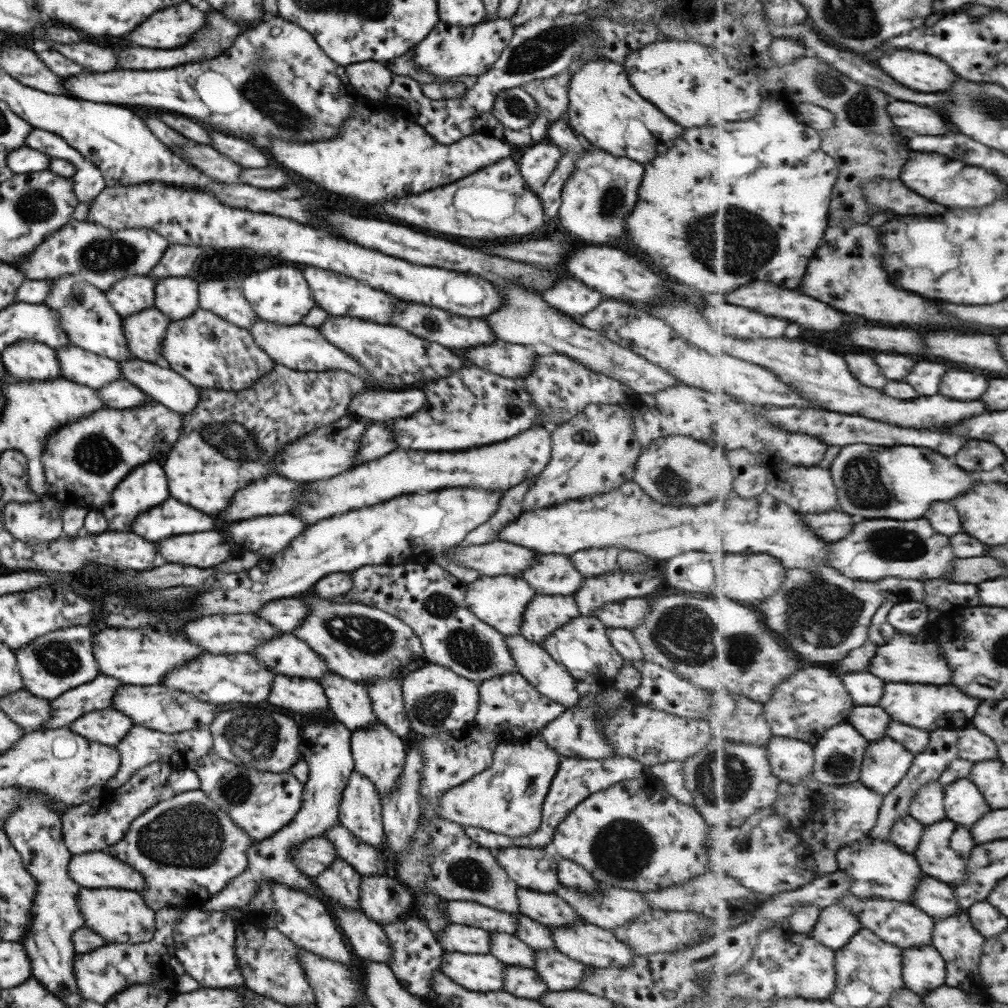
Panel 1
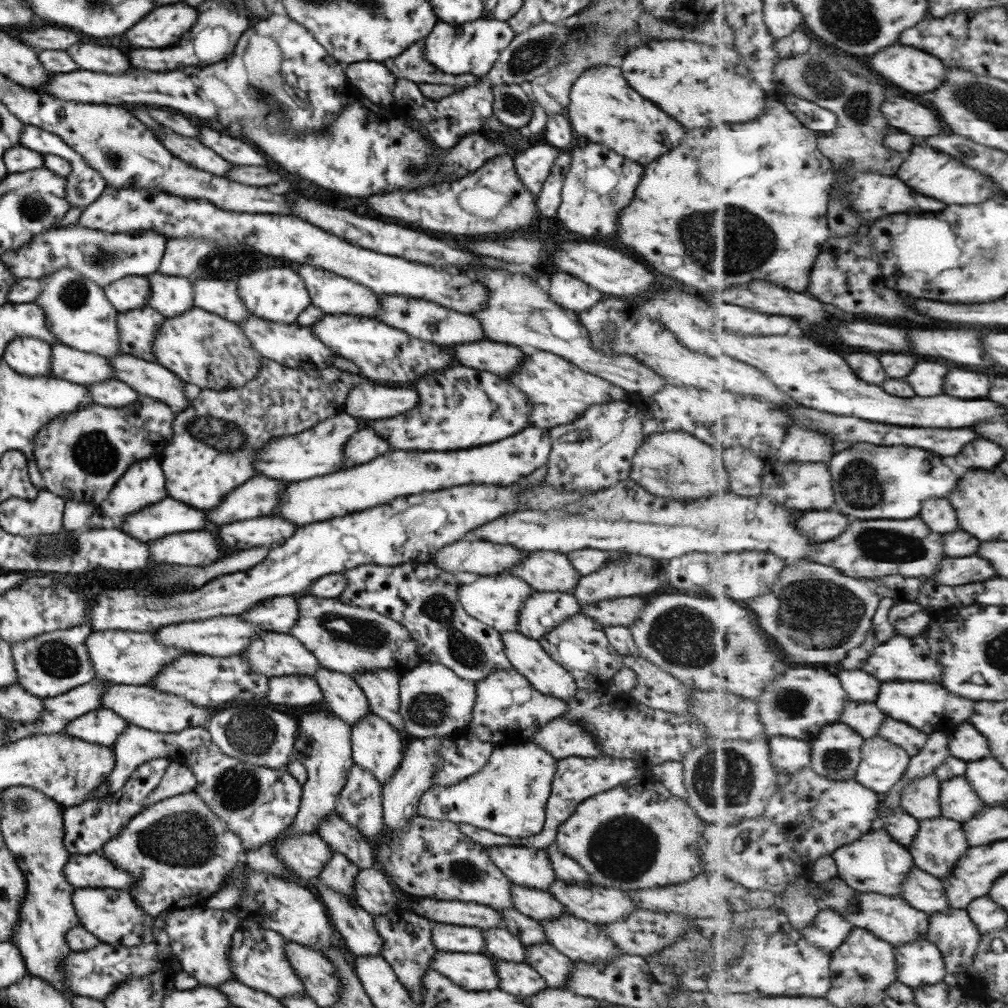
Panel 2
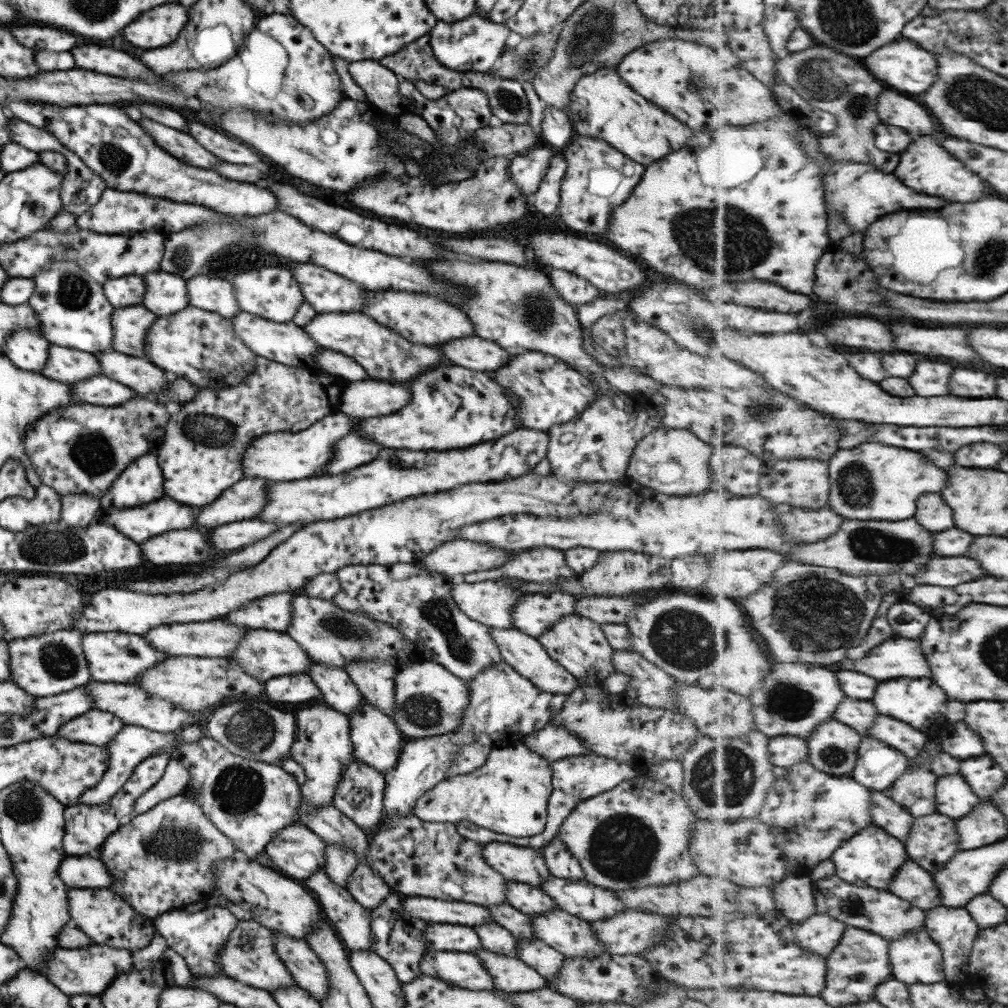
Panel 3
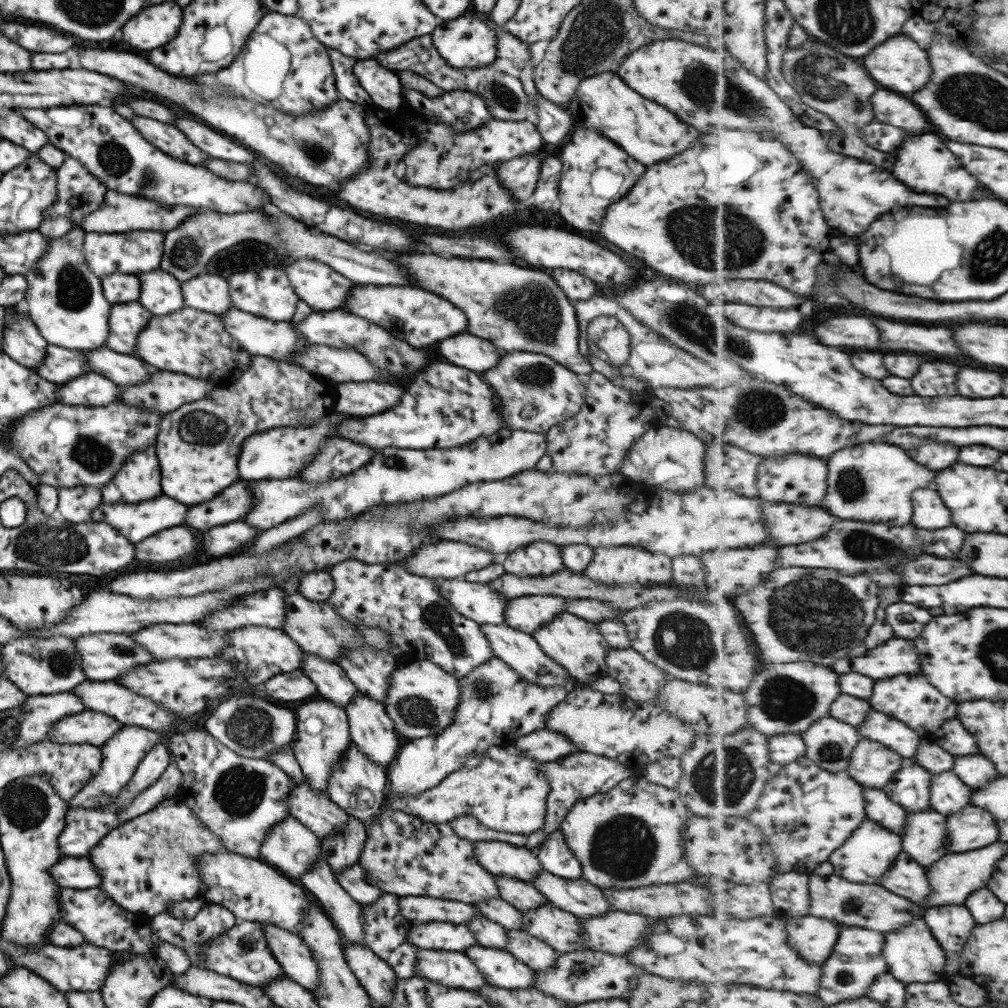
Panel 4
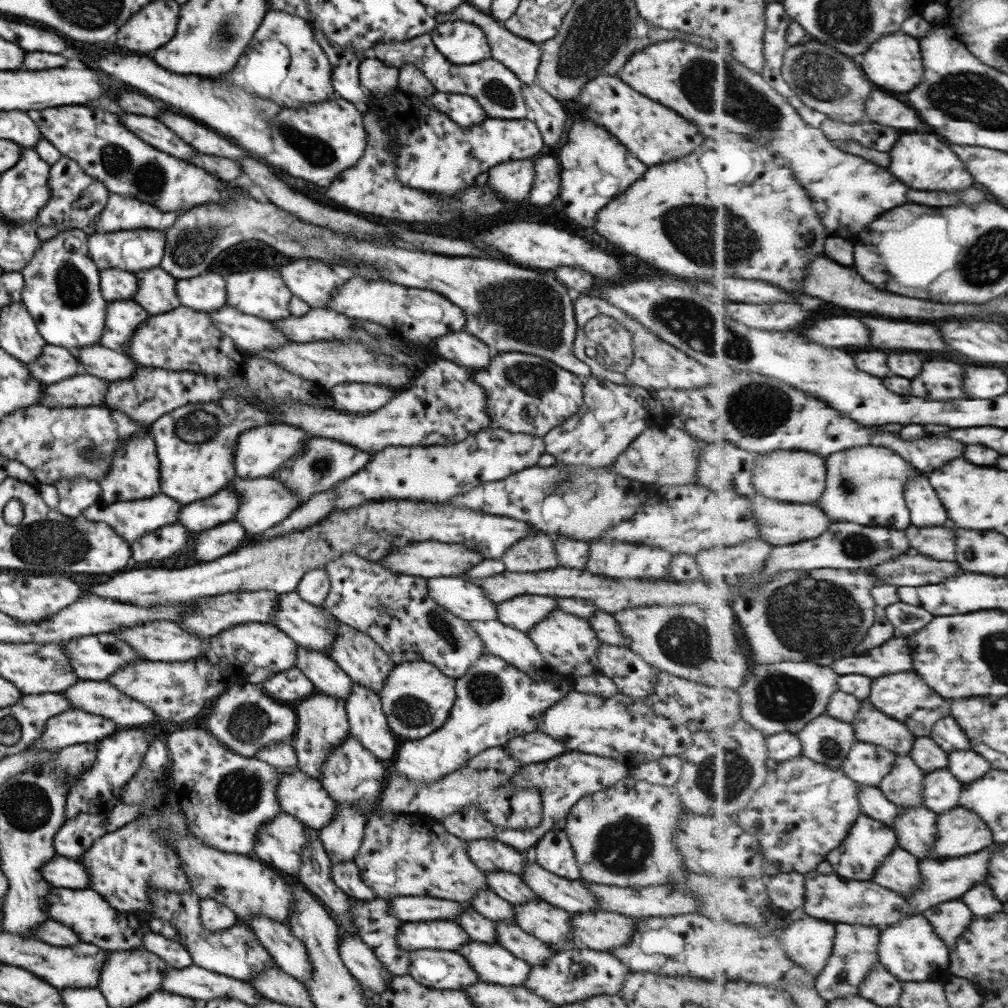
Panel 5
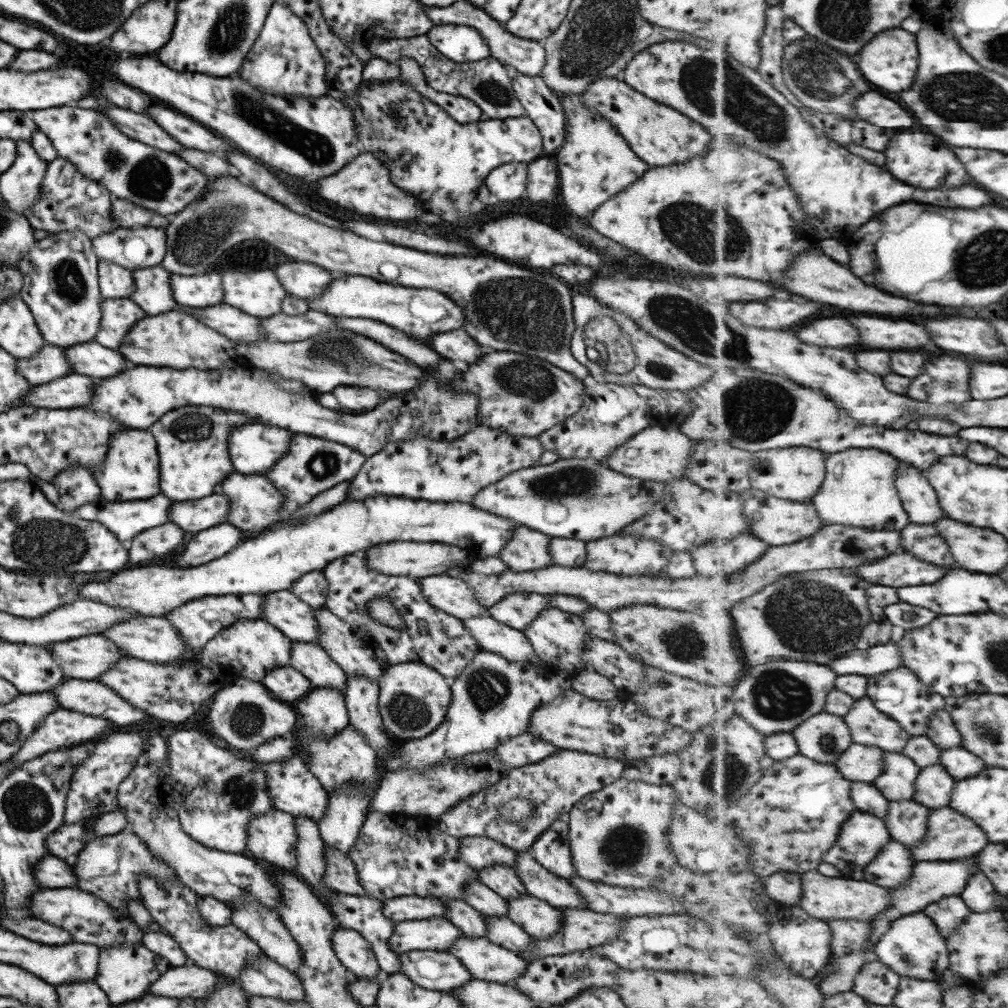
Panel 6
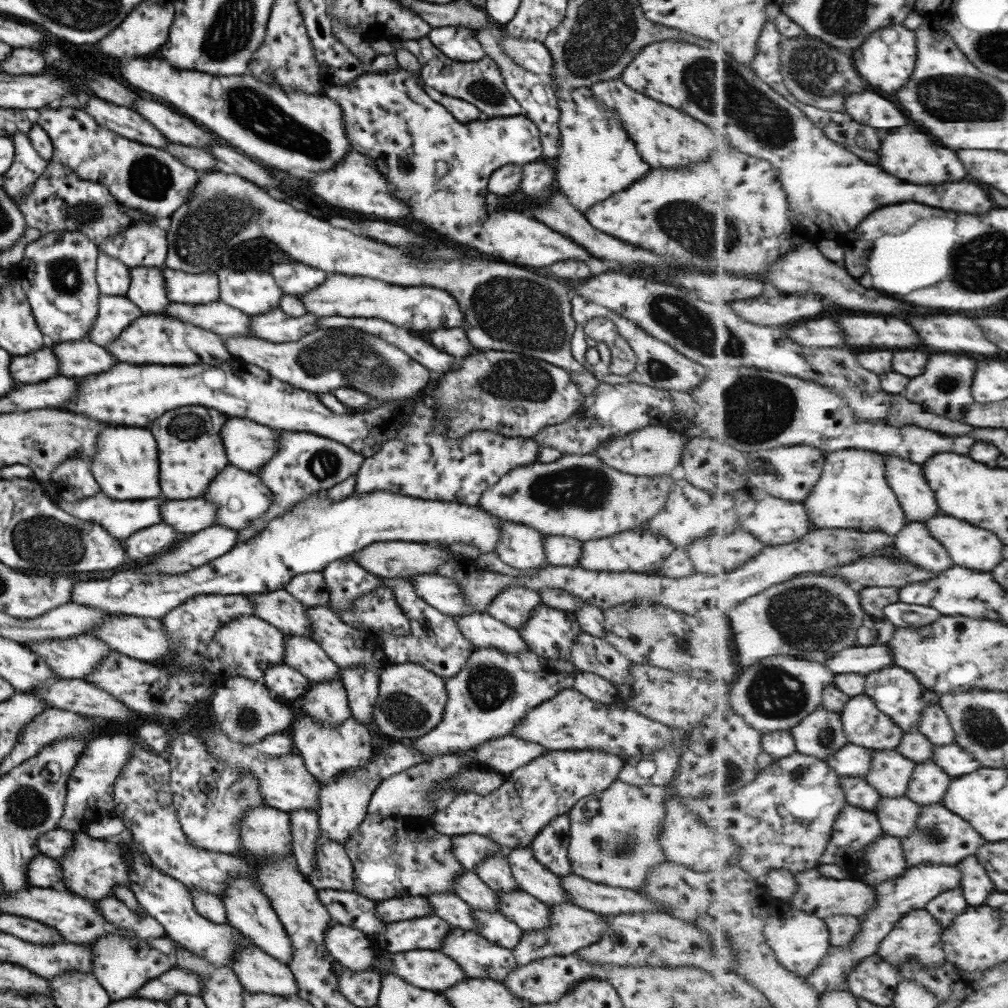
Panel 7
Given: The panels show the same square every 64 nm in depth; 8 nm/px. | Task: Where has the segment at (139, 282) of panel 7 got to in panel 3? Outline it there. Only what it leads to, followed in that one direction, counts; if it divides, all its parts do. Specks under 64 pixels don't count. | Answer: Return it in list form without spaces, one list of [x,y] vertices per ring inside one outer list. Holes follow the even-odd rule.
[[[154,271],[142,276],[145,296],[141,305],[157,317],[169,317],[187,308],[186,282],[167,272]]]

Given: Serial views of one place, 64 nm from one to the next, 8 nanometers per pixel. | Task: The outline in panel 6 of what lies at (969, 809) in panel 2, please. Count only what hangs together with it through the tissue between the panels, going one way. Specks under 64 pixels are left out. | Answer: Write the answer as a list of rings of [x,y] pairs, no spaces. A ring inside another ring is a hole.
[[[945,765],[922,767],[915,782],[914,800],[931,810],[949,807],[957,786],[957,780],[951,776]]]

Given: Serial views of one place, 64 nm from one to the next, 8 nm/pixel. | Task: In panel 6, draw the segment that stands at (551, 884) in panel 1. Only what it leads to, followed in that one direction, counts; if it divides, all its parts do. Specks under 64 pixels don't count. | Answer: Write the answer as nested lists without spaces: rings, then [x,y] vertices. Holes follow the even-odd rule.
[[[484,836],[459,838],[459,857],[472,869],[489,867],[500,864],[513,868],[515,852]]]

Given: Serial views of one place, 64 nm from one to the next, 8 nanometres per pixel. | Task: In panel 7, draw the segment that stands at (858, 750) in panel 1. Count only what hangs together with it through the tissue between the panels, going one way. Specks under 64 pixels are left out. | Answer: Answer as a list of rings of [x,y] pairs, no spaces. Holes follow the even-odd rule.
[[[824,708],[815,710],[791,731],[799,753],[823,761],[829,760],[849,744],[842,714]]]

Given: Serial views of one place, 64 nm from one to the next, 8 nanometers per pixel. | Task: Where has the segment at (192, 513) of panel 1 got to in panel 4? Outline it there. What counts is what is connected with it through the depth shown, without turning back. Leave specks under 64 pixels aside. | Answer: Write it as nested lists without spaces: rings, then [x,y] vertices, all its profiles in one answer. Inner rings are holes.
[[[157,496],[155,500],[141,501],[137,504],[102,504],[91,512],[90,518],[94,522],[103,522],[113,526],[121,536],[125,536],[131,542],[139,542],[163,528],[171,528],[171,526],[181,526],[183,524],[183,516],[185,516],[187,506],[167,498],[167,496]]]

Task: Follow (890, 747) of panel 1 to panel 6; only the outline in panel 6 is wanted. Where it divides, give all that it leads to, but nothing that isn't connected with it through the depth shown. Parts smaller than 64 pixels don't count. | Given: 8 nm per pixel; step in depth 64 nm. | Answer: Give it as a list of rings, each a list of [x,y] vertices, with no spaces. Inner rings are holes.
[[[853,743],[835,765],[849,781],[873,784],[883,774],[886,761],[887,752],[880,747]]]

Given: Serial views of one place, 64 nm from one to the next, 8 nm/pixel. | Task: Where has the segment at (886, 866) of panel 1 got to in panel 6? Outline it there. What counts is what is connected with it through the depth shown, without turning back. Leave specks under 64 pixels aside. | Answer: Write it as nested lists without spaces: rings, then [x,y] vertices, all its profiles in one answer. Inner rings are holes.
[[[857,810],[843,826],[839,842],[823,856],[823,861],[835,865],[848,878],[865,880],[866,866],[877,860],[879,852],[883,852],[883,848],[891,844],[891,839],[890,829],[882,818]]]

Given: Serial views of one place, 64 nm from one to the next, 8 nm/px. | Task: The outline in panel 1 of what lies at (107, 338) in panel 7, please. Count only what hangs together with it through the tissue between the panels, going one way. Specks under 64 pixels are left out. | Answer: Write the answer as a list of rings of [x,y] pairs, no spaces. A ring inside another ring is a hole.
[[[153,308],[141,310],[121,319],[127,350],[138,360],[155,363],[160,356],[160,344],[170,320]]]

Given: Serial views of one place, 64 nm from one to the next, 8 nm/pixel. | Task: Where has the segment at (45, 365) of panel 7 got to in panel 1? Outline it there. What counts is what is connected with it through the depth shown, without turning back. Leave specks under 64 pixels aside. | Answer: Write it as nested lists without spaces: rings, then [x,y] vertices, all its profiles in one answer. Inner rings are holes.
[[[73,345],[55,350],[61,378],[92,389],[100,389],[108,382],[121,379],[117,361],[81,350]]]

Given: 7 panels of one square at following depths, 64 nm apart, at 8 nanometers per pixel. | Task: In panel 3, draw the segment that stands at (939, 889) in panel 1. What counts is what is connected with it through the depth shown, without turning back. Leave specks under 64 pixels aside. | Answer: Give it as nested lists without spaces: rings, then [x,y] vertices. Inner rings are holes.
[[[912,859],[895,875],[894,882],[890,884],[890,891],[911,901],[925,912],[943,905],[932,873]]]

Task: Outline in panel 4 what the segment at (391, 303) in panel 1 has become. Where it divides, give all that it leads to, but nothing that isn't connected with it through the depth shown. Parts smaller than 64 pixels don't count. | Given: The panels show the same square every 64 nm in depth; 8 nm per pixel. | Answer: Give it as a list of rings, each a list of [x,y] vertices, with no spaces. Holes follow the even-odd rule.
[[[296,260],[282,269],[295,295],[307,303],[311,311],[342,309],[347,300],[347,291],[353,285],[347,278],[315,260]]]

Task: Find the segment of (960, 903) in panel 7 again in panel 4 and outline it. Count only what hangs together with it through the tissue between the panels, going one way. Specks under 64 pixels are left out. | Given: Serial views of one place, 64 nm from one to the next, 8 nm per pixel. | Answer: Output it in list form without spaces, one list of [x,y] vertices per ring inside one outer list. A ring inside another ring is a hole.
[[[946,904],[929,907],[923,918],[948,956],[946,972],[949,977],[960,974],[960,954],[978,923],[965,904]]]

